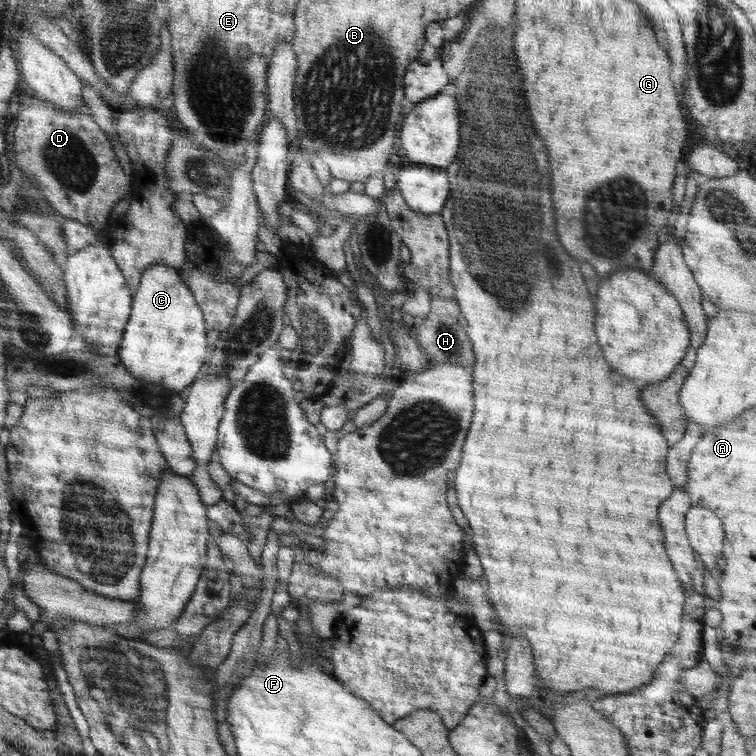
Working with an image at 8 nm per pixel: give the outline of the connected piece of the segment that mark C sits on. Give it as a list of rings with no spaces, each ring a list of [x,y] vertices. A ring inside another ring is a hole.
[[[156,263],[150,265],[141,274],[139,287],[135,290],[134,296],[132,297],[131,311],[126,325],[128,330],[126,330],[126,332],[124,332],[124,336],[122,336],[120,360],[122,360],[122,364],[126,366],[126,370],[130,372],[132,376],[140,378],[143,383],[162,384],[162,386],[166,387],[170,390],[170,392],[185,393],[189,386],[200,376],[202,368],[207,362],[208,352],[206,352],[206,350],[208,350],[208,348],[206,348],[206,328],[204,328],[202,309],[198,306],[192,291],[186,286],[186,283],[183,282],[179,271],[179,269],[175,269],[174,267]]]

